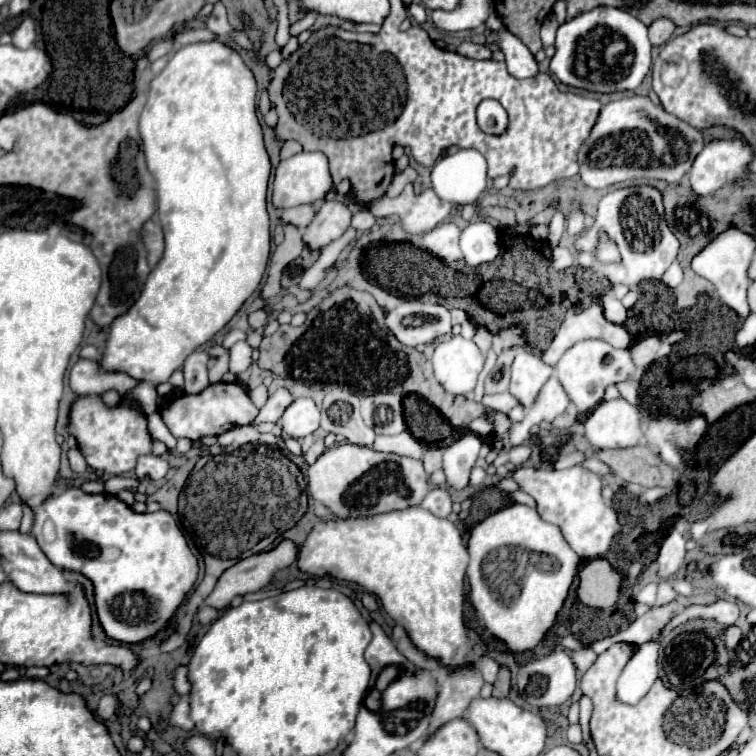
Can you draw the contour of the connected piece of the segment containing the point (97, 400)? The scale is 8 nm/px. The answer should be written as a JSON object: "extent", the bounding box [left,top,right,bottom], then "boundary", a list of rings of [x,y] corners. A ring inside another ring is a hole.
{"extent":[68,395,152,475],"boundary":[[[100,395],[78,397],[70,407],[68,433],[76,437],[78,449],[84,455],[88,467],[110,475],[128,473],[130,469],[136,467],[136,459],[140,455],[152,453],[152,437],[148,431],[146,415],[128,399],[122,399],[118,405],[108,407]]]}

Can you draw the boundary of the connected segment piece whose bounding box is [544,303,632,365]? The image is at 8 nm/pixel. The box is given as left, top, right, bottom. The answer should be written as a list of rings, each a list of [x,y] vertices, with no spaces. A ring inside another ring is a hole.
[[[594,303],[594,305],[590,305],[588,309],[582,309],[582,311],[571,307],[567,310],[566,317],[564,317],[556,337],[552,339],[550,347],[546,349],[544,361],[548,365],[556,365],[560,355],[568,347],[578,343],[580,339],[604,339],[612,347],[618,347],[618,349],[628,349],[632,345],[630,333],[622,325],[610,323],[604,317],[602,305]]]

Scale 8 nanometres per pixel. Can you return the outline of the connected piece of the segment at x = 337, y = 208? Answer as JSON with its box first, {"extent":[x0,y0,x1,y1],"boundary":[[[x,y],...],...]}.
{"extent":[304,201,352,251],"boundary":[[[326,201],[312,223],[304,229],[304,245],[310,251],[320,251],[350,227],[350,219],[352,213],[344,203]]]}

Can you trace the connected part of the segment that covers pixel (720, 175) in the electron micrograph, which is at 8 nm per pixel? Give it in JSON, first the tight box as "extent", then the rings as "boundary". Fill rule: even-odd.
{"extent":[690,139,752,195],"boundary":[[[738,139],[706,143],[690,169],[692,191],[696,195],[710,195],[728,181],[740,179],[752,157],[752,147]]]}

